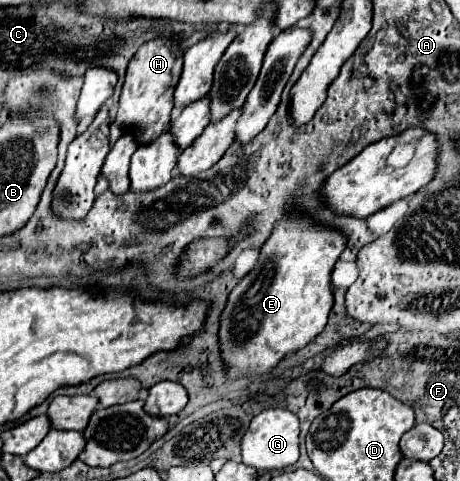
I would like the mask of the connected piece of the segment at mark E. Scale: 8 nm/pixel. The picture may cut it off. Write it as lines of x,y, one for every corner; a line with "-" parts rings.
283,217
277,221
271,237
261,247
259,261
237,287
229,293
225,309
219,317
219,351
229,379
259,377
271,373
285,355
291,355
309,345
325,327
327,315
333,305
331,271
335,261
345,249
345,237
337,231
323,229
307,219

